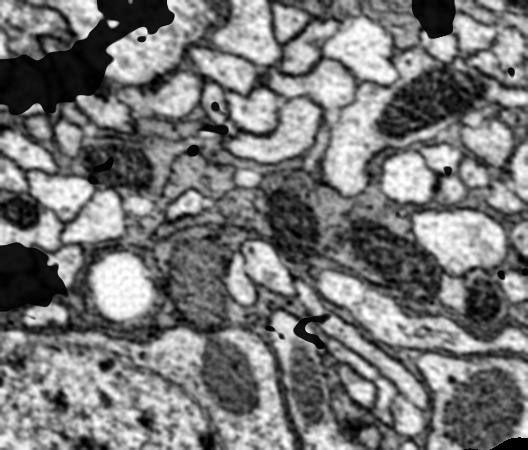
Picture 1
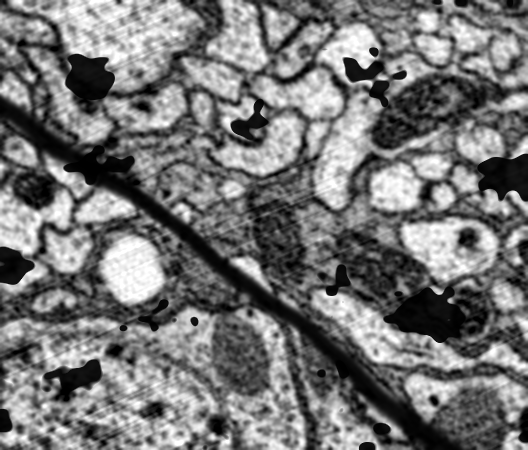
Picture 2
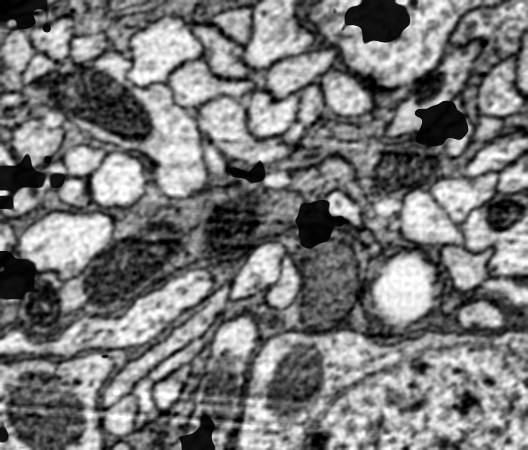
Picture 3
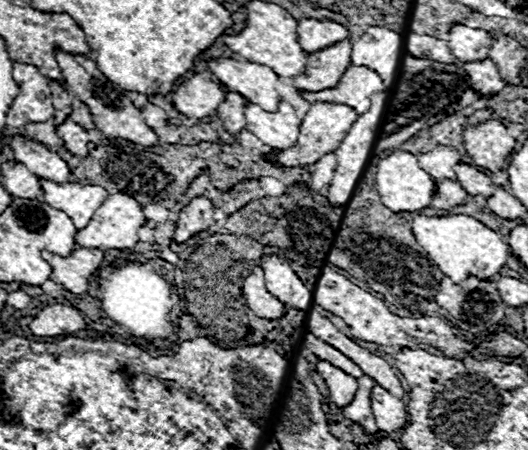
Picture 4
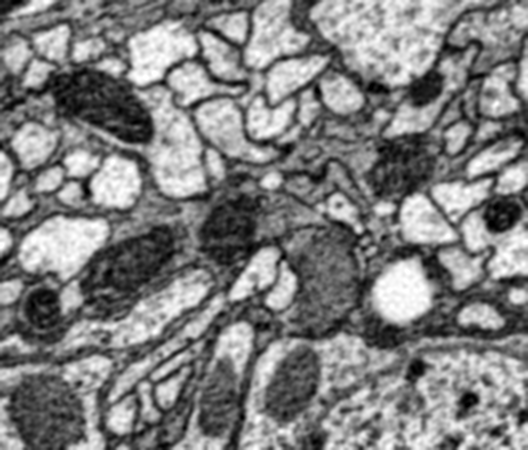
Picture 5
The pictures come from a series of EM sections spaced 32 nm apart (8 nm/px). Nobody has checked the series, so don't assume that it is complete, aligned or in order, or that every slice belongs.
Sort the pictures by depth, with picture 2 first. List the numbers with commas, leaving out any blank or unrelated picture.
2, 1, 3, 5, 4

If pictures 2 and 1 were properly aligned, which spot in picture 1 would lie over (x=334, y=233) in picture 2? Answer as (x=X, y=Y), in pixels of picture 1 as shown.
(x=346, y=217)

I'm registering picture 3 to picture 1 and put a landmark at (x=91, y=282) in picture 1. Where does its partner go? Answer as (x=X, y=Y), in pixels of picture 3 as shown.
(x=436, y=282)

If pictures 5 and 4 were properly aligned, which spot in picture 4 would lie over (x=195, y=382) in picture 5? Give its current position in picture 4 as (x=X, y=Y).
(x=314, y=376)

